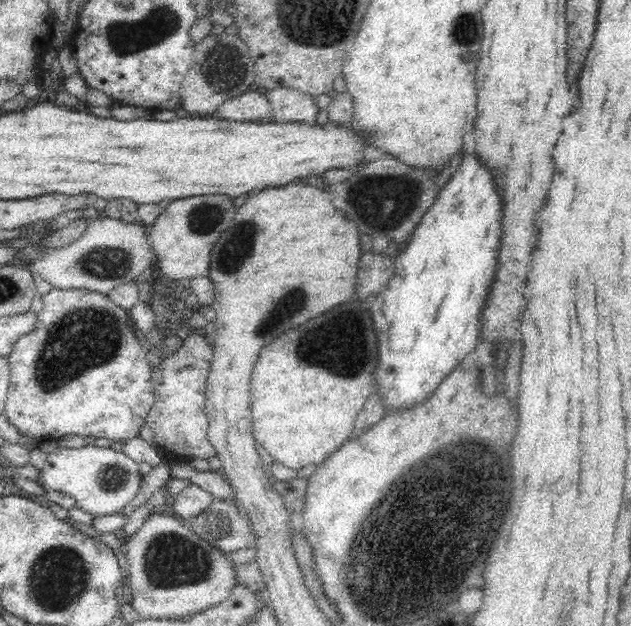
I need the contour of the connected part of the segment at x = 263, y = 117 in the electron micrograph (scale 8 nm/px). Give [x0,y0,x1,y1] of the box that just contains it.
[215,91,270,122]

